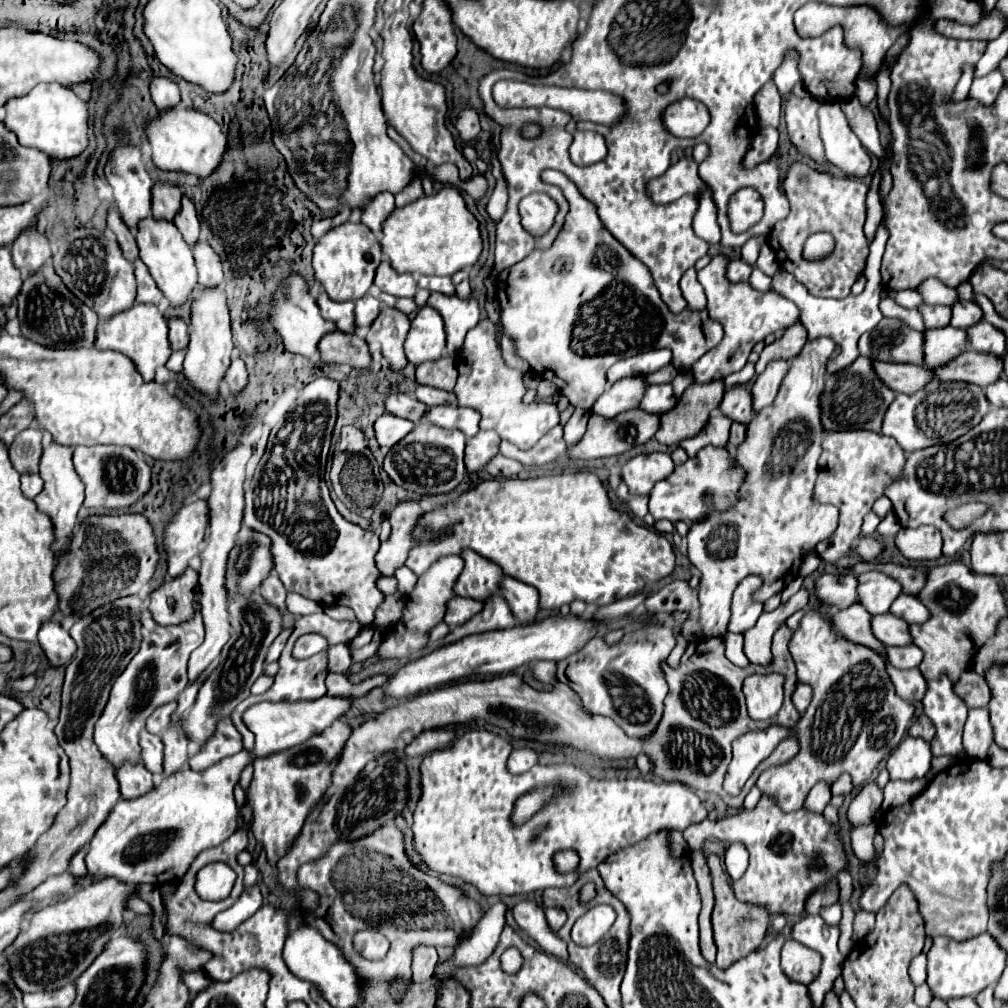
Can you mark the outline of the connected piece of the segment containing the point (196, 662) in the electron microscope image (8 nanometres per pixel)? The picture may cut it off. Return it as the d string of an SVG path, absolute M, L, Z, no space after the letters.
M239 444L231 452L225 454L225 458L213 468L211 472L211 496L209 496L209 536L205 542L203 552L199 554L201 558L201 568L199 568L199 590L201 590L201 612L203 612L203 622L205 622L205 642L193 650L189 658L189 684L193 684L217 656L221 654L223 646L227 644L231 636L231 626L229 626L229 612L227 612L227 592L225 592L225 560L229 550L233 548L237 540L237 532L241 528L241 518L243 518L243 482L245 482L245 464L249 462L253 454L253 446L249 444Z

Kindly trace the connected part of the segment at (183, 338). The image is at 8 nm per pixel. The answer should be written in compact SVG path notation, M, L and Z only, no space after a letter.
M181 318L169 320L169 342L173 350L185 350L189 344L189 326Z

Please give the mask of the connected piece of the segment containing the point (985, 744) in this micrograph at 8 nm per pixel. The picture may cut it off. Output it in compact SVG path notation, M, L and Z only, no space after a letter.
M987 708L969 710L969 718L965 722L965 732L963 732L963 744L969 758L985 760L991 742L993 742L993 730L989 724Z

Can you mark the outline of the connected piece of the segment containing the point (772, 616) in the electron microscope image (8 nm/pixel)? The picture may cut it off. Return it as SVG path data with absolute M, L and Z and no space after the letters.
M801 588L795 596L791 596L791 600L781 604L777 610L764 611L759 616L757 624L743 634L745 636L745 656L749 658L751 664L759 664L759 666L771 664L771 660L773 660L773 654L771 654L773 634L777 632L777 628L781 628L781 624L785 624L785 620L791 614L805 608L807 600L809 600L809 592L805 588Z

